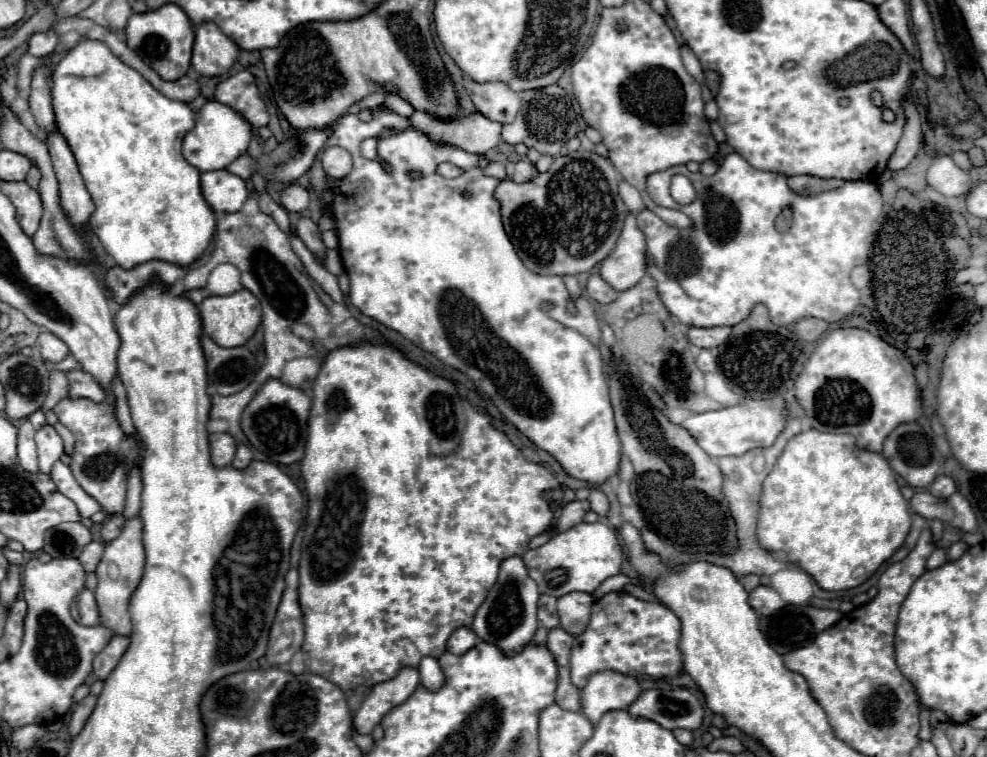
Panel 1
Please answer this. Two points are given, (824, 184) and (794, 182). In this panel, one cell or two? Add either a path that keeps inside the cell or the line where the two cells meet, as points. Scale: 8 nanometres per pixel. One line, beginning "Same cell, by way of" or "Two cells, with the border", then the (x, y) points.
Same cell, by way of (809, 179)

